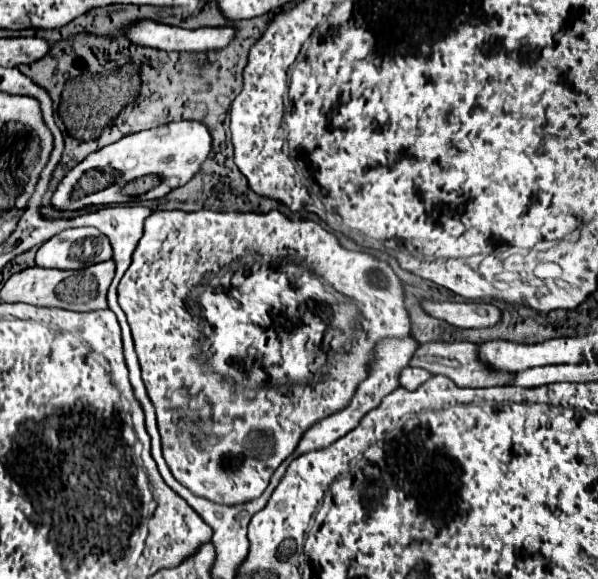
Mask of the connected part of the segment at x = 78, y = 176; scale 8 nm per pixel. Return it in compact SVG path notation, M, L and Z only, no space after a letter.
M176 121L146 131L130 133L120 141L94 151L94 155L88 155L82 163L70 169L62 179L62 183L58 185L52 197L52 205L56 209L68 211L68 209L82 209L86 205L126 203L128 197L122 195L122 189L130 181L150 173L160 175L162 183L156 189L144 193L140 199L164 197L168 191L188 183L200 171L202 161L206 161L210 151L212 151L212 135L206 123L202 121Z

